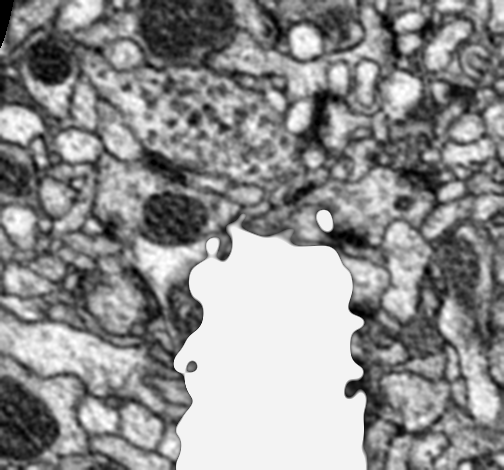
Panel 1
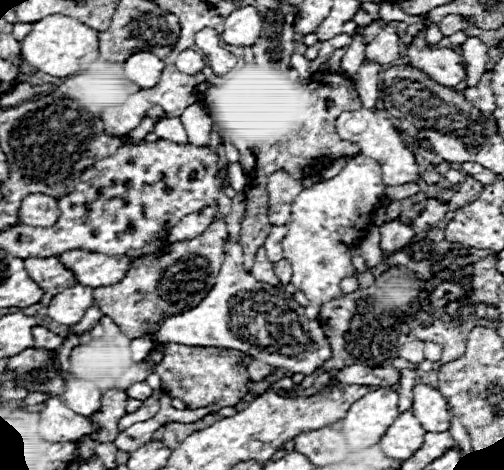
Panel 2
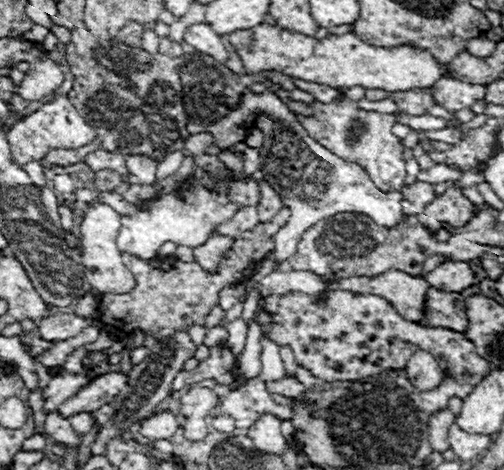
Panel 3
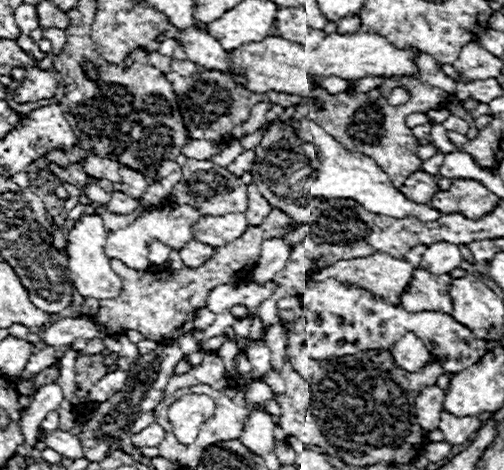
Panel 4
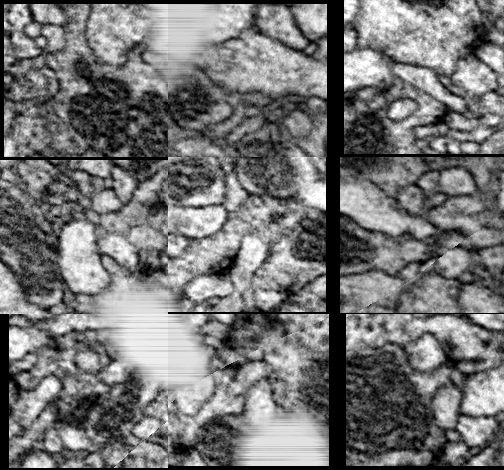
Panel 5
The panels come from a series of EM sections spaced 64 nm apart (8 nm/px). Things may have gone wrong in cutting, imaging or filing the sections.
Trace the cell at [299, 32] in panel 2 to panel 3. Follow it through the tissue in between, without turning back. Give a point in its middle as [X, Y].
[100, 393]

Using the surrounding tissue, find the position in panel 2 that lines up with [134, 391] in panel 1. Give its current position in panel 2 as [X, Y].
[288, 427]

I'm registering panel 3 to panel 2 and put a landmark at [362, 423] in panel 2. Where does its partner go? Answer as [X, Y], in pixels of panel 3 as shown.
[249, 12]

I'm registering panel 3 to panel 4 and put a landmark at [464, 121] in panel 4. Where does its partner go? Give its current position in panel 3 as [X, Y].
[454, 127]

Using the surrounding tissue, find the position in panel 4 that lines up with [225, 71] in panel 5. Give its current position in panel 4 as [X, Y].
[243, 73]

